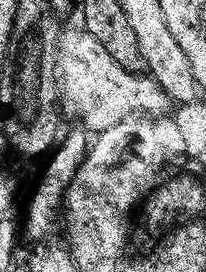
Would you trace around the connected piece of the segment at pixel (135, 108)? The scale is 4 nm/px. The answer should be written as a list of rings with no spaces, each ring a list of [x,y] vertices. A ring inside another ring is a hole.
[[[75,25],[62,32],[59,36],[59,52],[55,55],[55,70],[59,76],[59,102],[62,114],[67,115],[76,124],[82,125],[88,132],[101,133],[123,119],[135,116],[159,117],[169,106],[167,94],[157,85],[155,80],[146,73],[136,73],[129,69],[121,69],[113,57],[109,57],[104,47],[95,40],[93,33],[83,30],[82,26]]]

